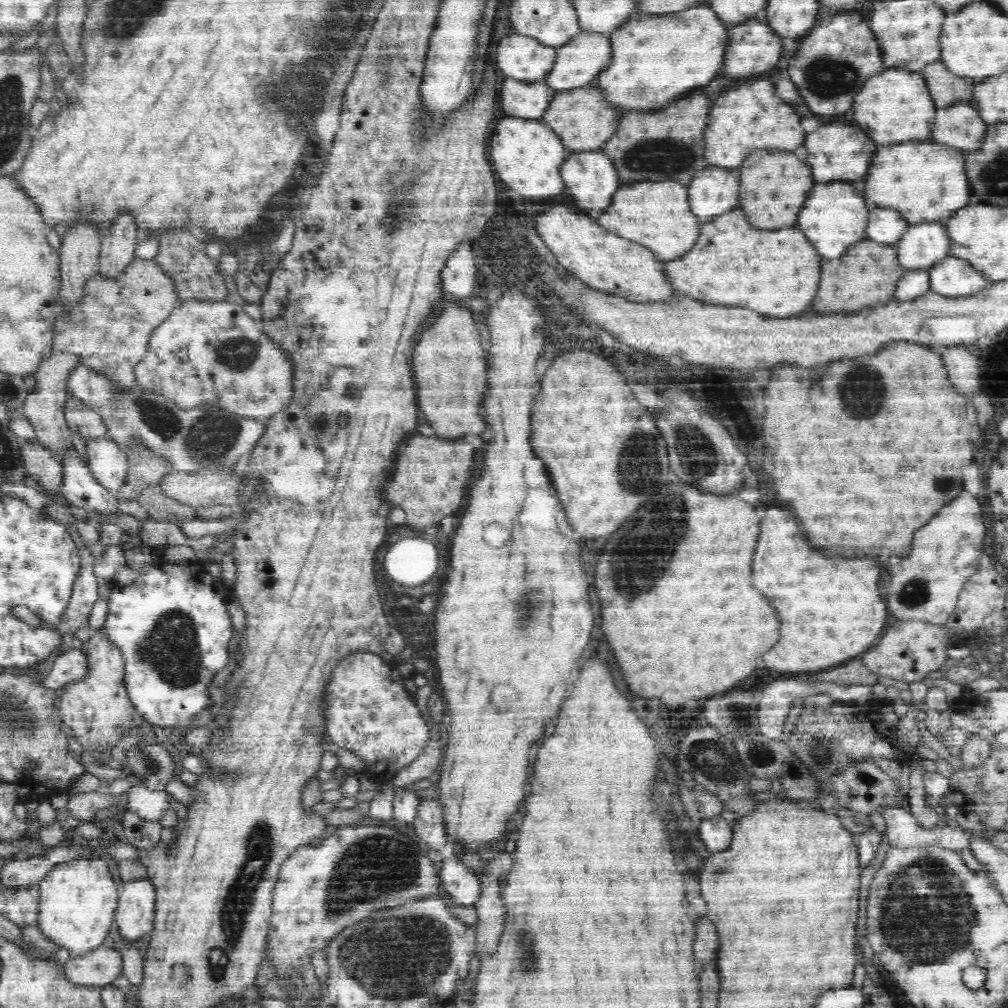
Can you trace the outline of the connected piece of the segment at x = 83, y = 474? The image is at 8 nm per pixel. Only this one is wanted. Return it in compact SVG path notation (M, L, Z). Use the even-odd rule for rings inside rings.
M75 448L59 460L63 468L59 492L66 503L85 510L97 510L99 513L122 514L117 509L116 493L96 481L90 467L82 461Z

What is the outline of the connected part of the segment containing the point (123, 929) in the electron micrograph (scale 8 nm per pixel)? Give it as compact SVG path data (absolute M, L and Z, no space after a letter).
M147 878L125 882L121 888L114 920L118 926L117 940L132 943L153 931L155 921L155 886Z

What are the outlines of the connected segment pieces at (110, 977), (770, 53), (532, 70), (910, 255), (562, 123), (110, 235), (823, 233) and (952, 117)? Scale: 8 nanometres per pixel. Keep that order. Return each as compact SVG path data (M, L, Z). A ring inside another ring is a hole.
M117 945L89 950L76 956L67 956L63 964L63 973L68 982L80 986L110 985L122 973L122 955Z
M755 18L742 23L741 25L729 28L728 46L723 51L723 64L719 73L725 73L731 78L742 78L742 76L754 76L770 70L778 64L782 56L782 40L770 30L766 22L760 22Z
M512 32L506 38L499 40L495 47L495 56L498 59L498 68L504 76L520 81L536 82L544 80L551 67L554 66L557 49L552 46L545 46L537 38Z
M936 221L909 225L895 244L900 265L905 270L930 269L950 255L944 222Z
M595 85L556 92L554 99L547 104L541 120L550 126L558 135L564 148L570 152L598 151L603 144L614 134L617 119L623 114L614 105L607 104L602 92Z
M122 214L100 233L98 275L119 277L135 259L134 251L139 244L136 220L130 214Z
M830 182L822 186L816 184L798 216L798 226L824 258L840 258L850 245L866 240L868 221L869 210L863 193L846 182Z
M958 103L946 109L937 109L934 122L934 140L963 152L978 150L984 142L987 124L968 103Z

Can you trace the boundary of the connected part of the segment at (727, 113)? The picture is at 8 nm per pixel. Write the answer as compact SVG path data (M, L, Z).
M750 80L746 83L742 82L742 86L736 86L728 92L724 92L712 106L710 114L714 116L714 122L708 126L706 130L706 160L710 162L707 166L722 168L736 168L742 164L742 160L746 158L746 154L750 154L754 149L768 150L768 148L776 148L776 150L796 150L798 146L802 146L802 138L806 138L806 132L800 124L800 116L794 114L794 108L784 104L784 100L780 96L776 96L774 84L772 80Z

